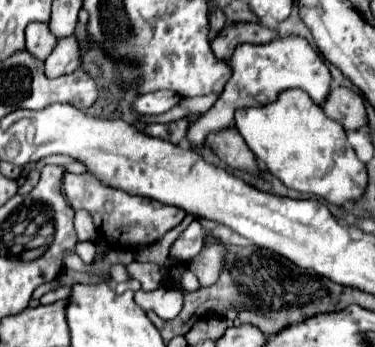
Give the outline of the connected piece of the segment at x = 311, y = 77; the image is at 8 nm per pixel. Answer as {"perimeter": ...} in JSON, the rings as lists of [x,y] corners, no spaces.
{"perimeter":[[[287,34],[287,36],[277,36],[269,44],[240,44],[235,48],[235,52],[251,52],[251,54],[231,54],[225,62],[231,68],[231,80],[225,84],[221,96],[213,104],[213,108],[203,114],[187,132],[187,140],[191,144],[205,144],[207,132],[217,132],[221,128],[227,128],[233,120],[235,106],[245,106],[247,104],[259,104],[257,96],[265,94],[267,102],[275,100],[281,90],[287,88],[301,88],[305,90],[315,104],[323,104],[331,90],[331,74],[323,58],[311,48],[311,44],[303,36]]]}

